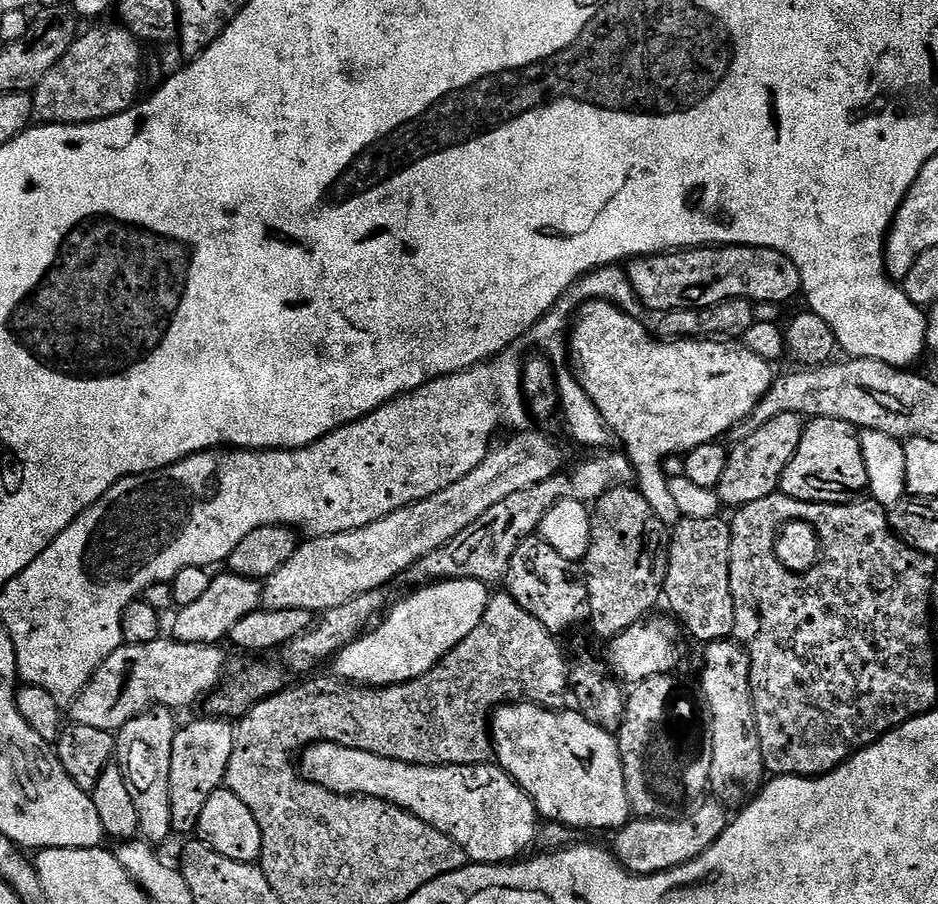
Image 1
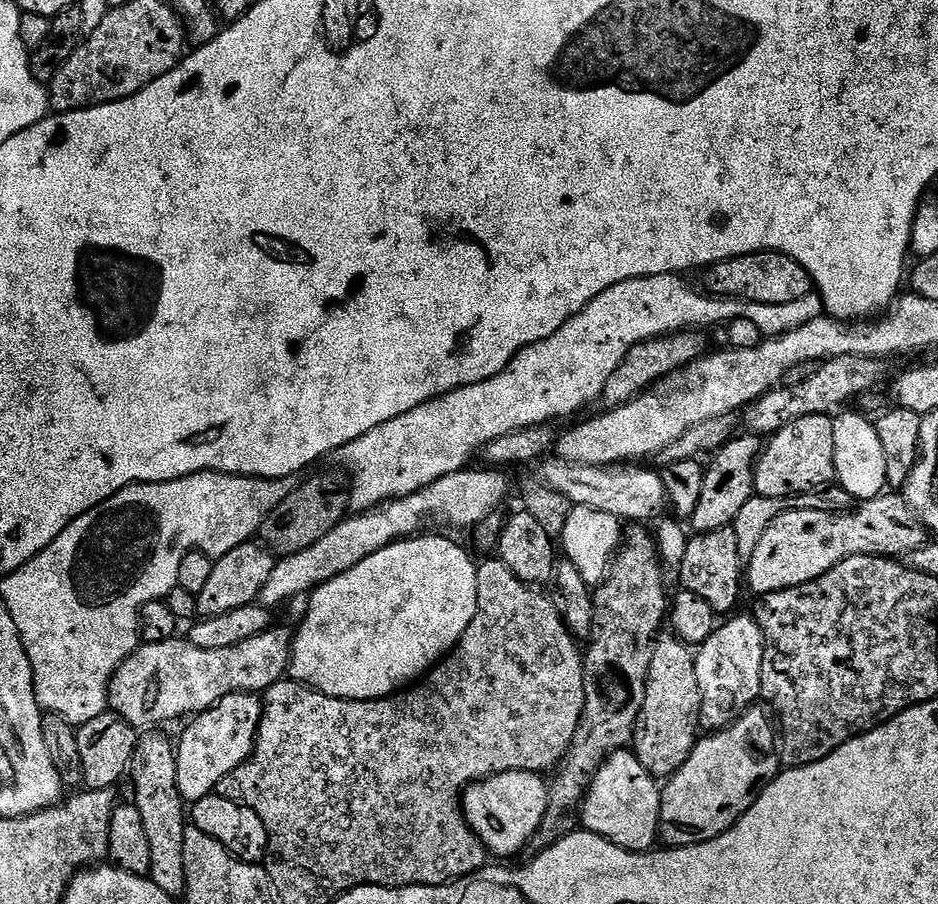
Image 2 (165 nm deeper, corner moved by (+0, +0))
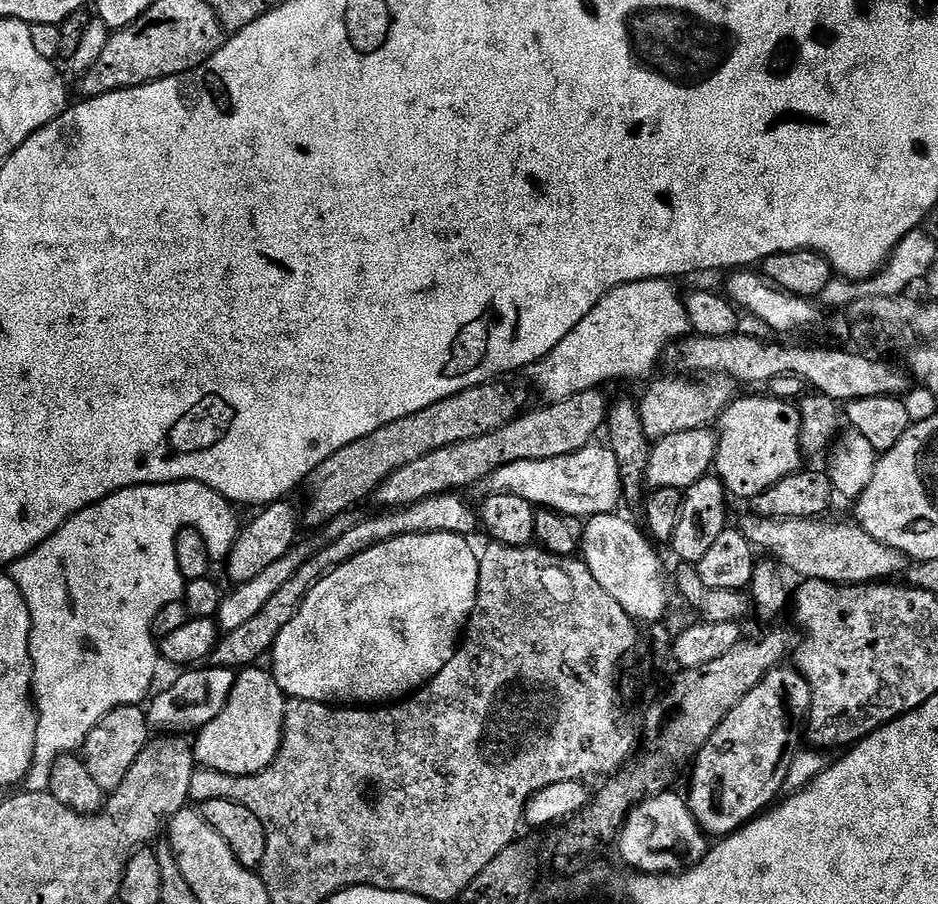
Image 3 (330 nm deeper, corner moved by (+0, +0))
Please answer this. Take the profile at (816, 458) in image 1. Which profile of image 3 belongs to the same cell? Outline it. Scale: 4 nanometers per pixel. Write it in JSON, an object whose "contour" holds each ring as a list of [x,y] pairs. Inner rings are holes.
{"contour":[[[767,394],[761,396],[744,396],[733,399],[732,403],[727,404],[724,411],[718,417],[718,435],[720,437],[720,445],[716,451],[716,463],[714,465],[714,472],[719,477],[721,483],[724,484],[724,489],[729,497],[737,496],[740,500],[748,500],[748,502],[755,501],[757,496],[760,496],[766,490],[773,488],[778,482],[782,482],[782,478],[786,478],[790,474],[801,471],[802,464],[800,464],[800,440],[802,444],[802,433],[804,431],[804,423],[800,417],[799,407],[795,403],[787,400],[777,400],[776,397]]]}

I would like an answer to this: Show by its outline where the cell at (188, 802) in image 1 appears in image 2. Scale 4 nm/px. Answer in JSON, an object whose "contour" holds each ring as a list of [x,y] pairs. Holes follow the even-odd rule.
{"contour":[[[235,692],[222,698],[214,707],[199,713],[187,721],[188,729],[175,745],[178,794],[189,805],[215,793],[218,782],[226,778],[242,762],[246,762],[256,746],[256,731],[264,713],[259,695],[251,692]]]}

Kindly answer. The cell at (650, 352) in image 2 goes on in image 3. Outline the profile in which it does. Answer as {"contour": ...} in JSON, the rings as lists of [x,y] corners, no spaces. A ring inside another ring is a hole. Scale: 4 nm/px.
{"contour":[[[591,388],[565,400],[548,402],[543,405],[545,408],[536,408],[533,412],[525,411],[490,434],[442,446],[442,450],[434,450],[434,454],[426,454],[426,458],[418,458],[418,462],[410,462],[391,472],[377,486],[374,500],[381,504],[381,509],[401,509],[430,495],[472,488],[475,484],[483,485],[494,470],[510,466],[514,462],[562,458],[566,454],[574,454],[587,448],[593,443],[595,436],[592,435],[599,428],[601,431],[605,427],[608,418],[610,400],[602,393],[600,388]]]}

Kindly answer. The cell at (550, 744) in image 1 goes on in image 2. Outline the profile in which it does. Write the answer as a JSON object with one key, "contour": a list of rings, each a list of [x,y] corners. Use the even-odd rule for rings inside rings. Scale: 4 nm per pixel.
{"contour":[[[632,750],[616,752],[600,767],[584,797],[583,827],[627,852],[653,851],[660,835],[661,791],[657,778],[643,768]]]}

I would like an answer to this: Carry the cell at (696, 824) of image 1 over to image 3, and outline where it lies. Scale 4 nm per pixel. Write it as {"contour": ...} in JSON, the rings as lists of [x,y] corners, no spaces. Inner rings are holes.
{"contour":[[[781,666],[772,669],[761,680],[760,685],[750,690],[750,694],[728,713],[720,728],[697,753],[690,768],[692,785],[689,786],[688,792],[686,791],[686,799],[688,808],[704,833],[712,838],[730,836],[739,828],[743,828],[749,820],[755,820],[777,799],[775,796],[782,792],[784,779],[788,777],[791,759],[801,747],[800,732],[802,736],[802,729],[811,710],[812,691],[804,677],[791,667]]]}

